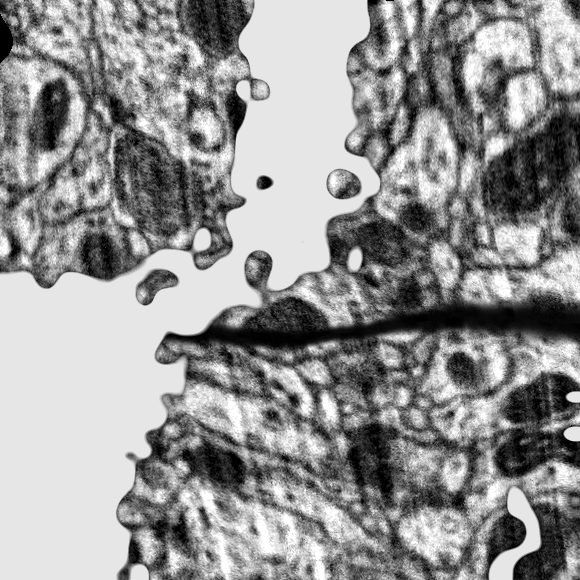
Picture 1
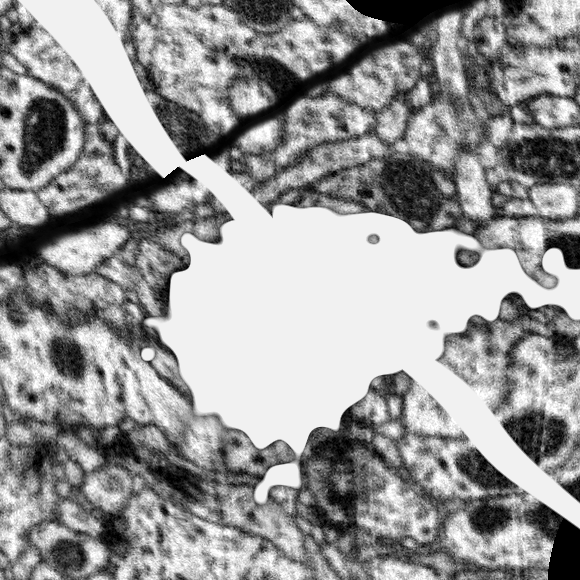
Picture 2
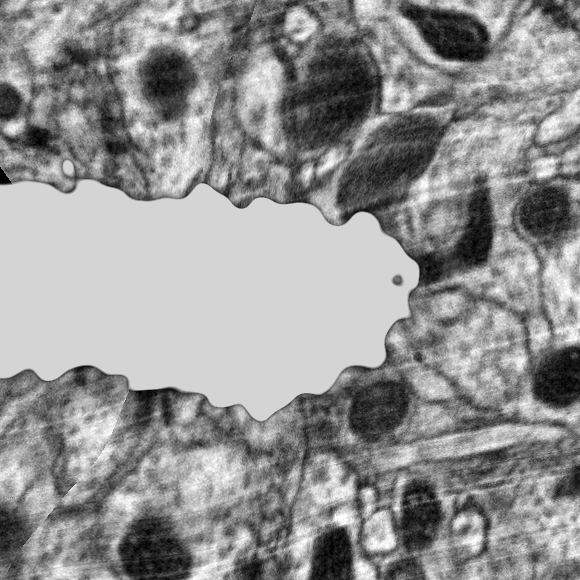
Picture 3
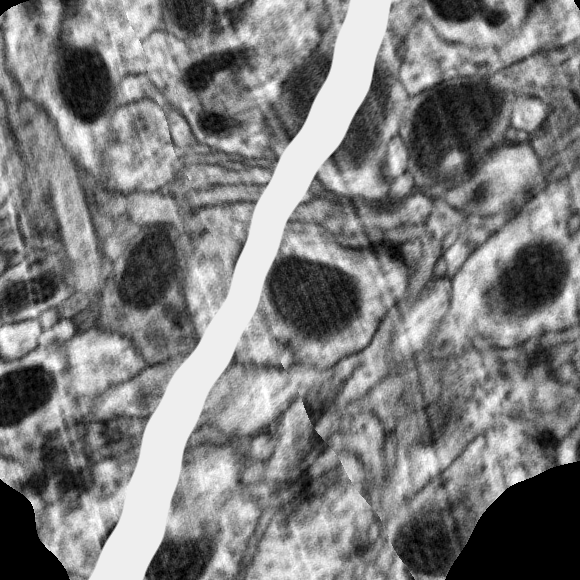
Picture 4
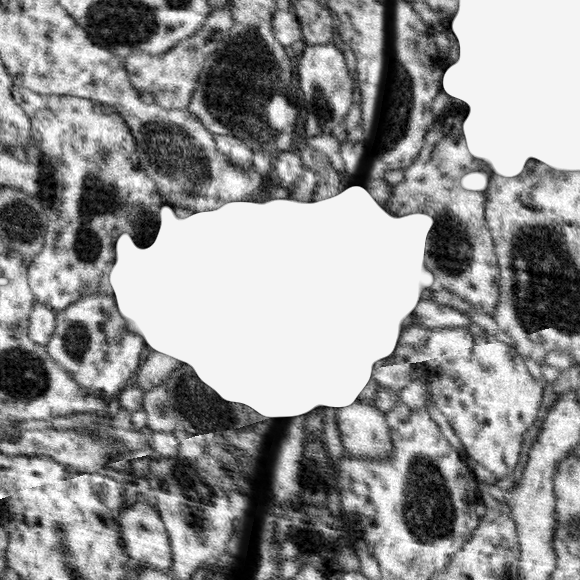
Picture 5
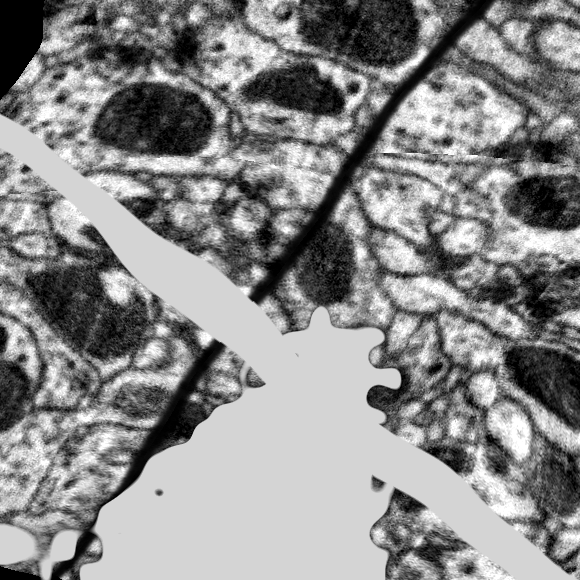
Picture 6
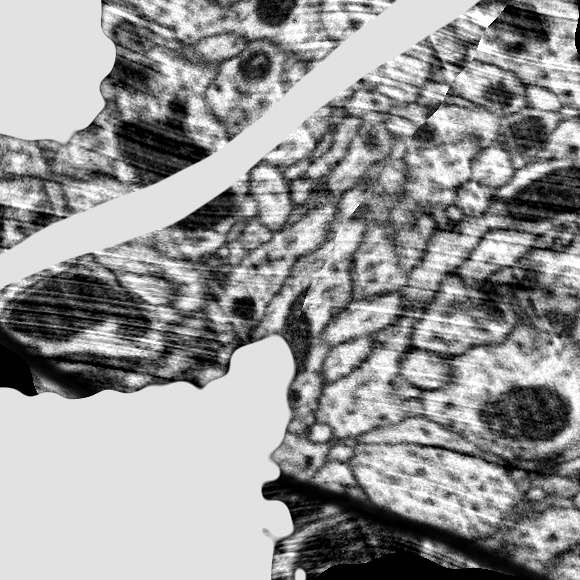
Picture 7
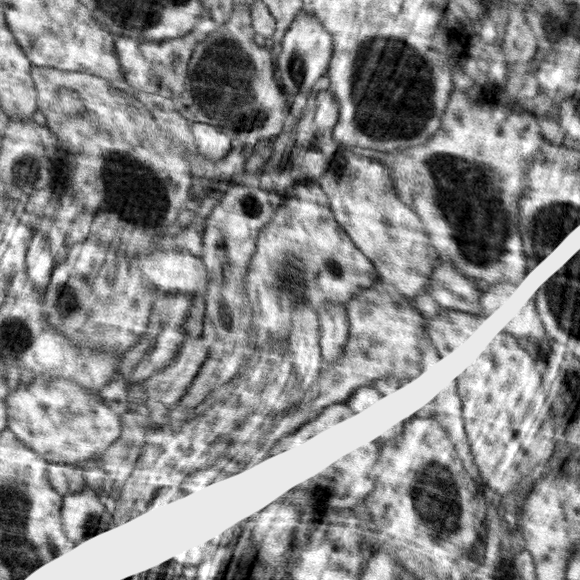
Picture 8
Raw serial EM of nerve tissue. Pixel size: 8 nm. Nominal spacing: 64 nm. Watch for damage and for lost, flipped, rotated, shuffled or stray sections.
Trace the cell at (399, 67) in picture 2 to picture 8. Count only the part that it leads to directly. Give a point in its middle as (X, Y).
(95, 295)

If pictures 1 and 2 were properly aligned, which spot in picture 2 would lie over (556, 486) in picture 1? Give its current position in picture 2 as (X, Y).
(523, 557)

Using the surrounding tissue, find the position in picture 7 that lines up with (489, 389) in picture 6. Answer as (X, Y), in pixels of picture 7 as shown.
(473, 193)

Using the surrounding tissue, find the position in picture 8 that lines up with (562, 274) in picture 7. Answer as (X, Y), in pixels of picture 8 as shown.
(326, 566)

